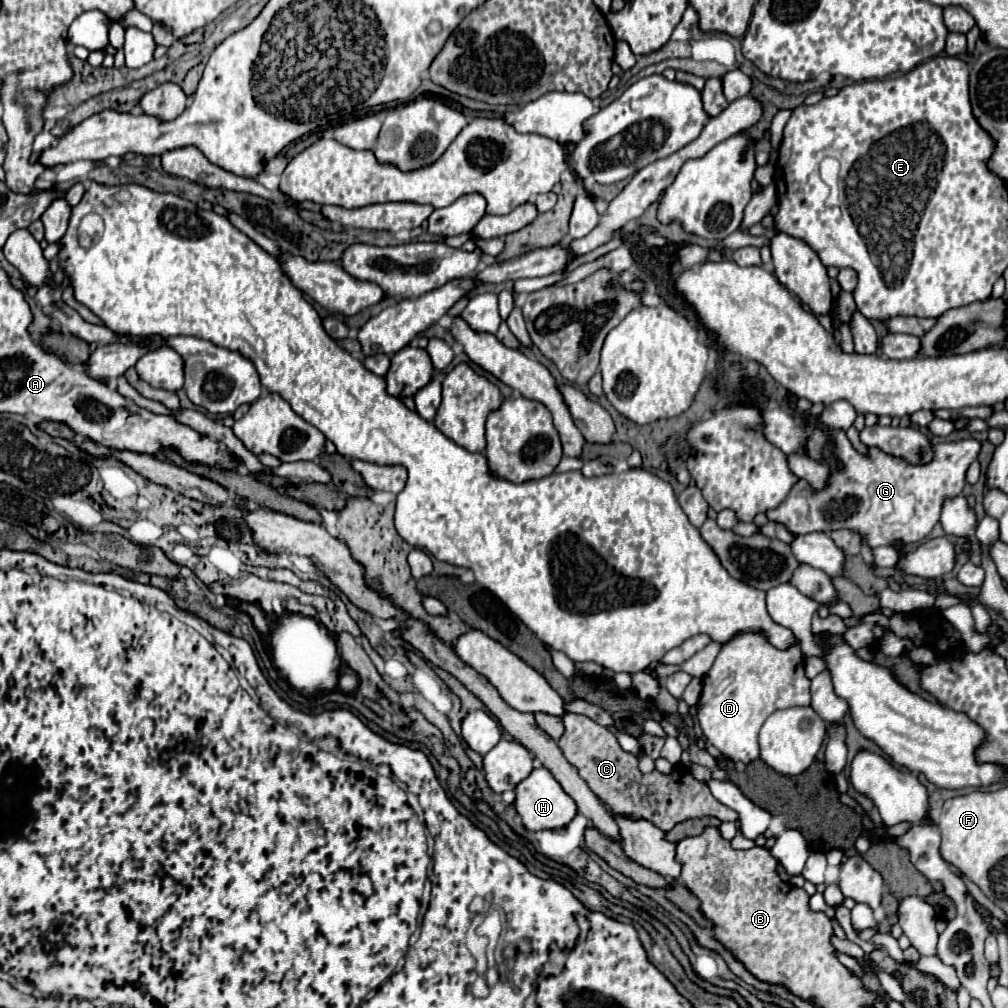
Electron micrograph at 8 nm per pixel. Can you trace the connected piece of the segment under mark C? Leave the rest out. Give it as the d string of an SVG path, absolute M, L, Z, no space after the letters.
M565 714L563 724L565 732L557 740L557 746L561 748L569 764L579 770L579 776L589 784L597 798L615 814L645 818L663 832L671 830L683 820L701 816L715 816L719 820L731 822L737 820L737 812L715 800L707 784L695 780L689 770L675 770L667 776L657 770L653 770L651 774L641 774L637 768L637 756L625 752L619 746L611 728L605 728L583 714Z

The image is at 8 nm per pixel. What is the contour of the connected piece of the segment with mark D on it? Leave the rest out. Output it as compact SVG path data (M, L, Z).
M743 632L735 640L727 642L721 652L717 654L711 670L703 676L703 690L697 702L697 720L703 730L705 740L721 750L727 758L733 762L753 762L759 758L759 744L757 734L763 722L769 714L775 710L791 708L791 706L809 706L811 694L809 694L811 680L805 676L805 658L797 642L789 646L787 650L779 650L761 632Z

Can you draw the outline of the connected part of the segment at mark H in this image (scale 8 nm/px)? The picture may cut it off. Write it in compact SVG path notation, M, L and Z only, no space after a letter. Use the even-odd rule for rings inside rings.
M535 768L525 780L521 780L515 786L515 810L523 820L523 826L529 832L537 832L537 830L553 830L553 828L563 828L567 826L573 816L577 814L577 806L571 800L571 796L561 788L561 784L553 778L553 774L547 768Z

